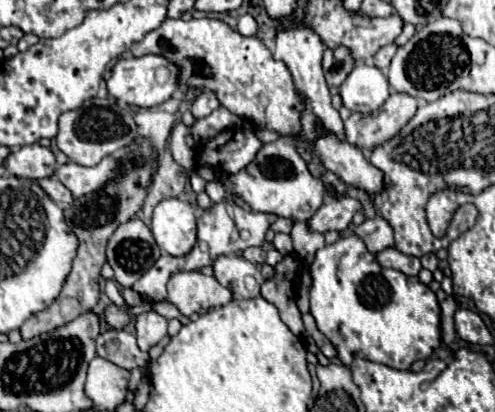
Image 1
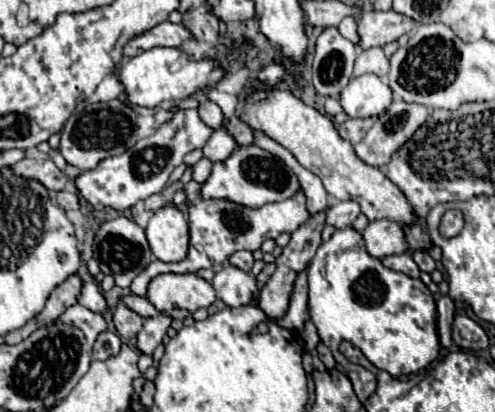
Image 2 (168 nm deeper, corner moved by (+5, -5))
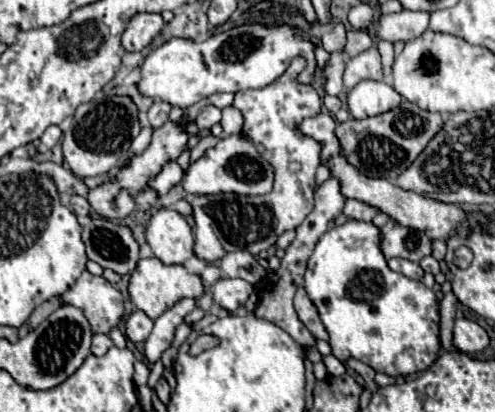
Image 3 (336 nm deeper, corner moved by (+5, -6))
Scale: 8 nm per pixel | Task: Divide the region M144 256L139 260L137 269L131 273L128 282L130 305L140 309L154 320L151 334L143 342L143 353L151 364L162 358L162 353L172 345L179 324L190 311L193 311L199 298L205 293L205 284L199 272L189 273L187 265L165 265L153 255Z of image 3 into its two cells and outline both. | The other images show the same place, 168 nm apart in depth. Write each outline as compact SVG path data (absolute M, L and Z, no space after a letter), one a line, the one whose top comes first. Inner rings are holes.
M153 255L144 256L139 260L137 269L131 273L128 282L128 294L130 296L130 305L140 309L152 320L158 319L165 313L167 309L175 306L175 303L181 301L181 299L194 299L196 301L205 293L205 284L201 280L199 272L189 273L187 271L187 265L176 264L176 265L165 265L161 260L155 258Z
M186 298L167 309L158 319L154 320L151 334L143 342L143 353L151 364L162 358L162 353L172 345L175 332L179 324L190 311L193 311L197 301Z

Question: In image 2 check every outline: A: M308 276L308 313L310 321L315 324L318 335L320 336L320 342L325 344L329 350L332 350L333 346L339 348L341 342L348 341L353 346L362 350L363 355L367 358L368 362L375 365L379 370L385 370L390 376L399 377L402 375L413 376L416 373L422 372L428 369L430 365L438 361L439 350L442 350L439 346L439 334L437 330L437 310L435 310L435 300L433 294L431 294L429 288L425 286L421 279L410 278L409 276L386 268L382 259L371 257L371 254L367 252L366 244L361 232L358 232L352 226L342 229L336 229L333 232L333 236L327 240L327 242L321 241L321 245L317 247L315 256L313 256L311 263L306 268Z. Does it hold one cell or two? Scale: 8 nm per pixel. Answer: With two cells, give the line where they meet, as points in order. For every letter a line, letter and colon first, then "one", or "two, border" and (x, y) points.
A: one

